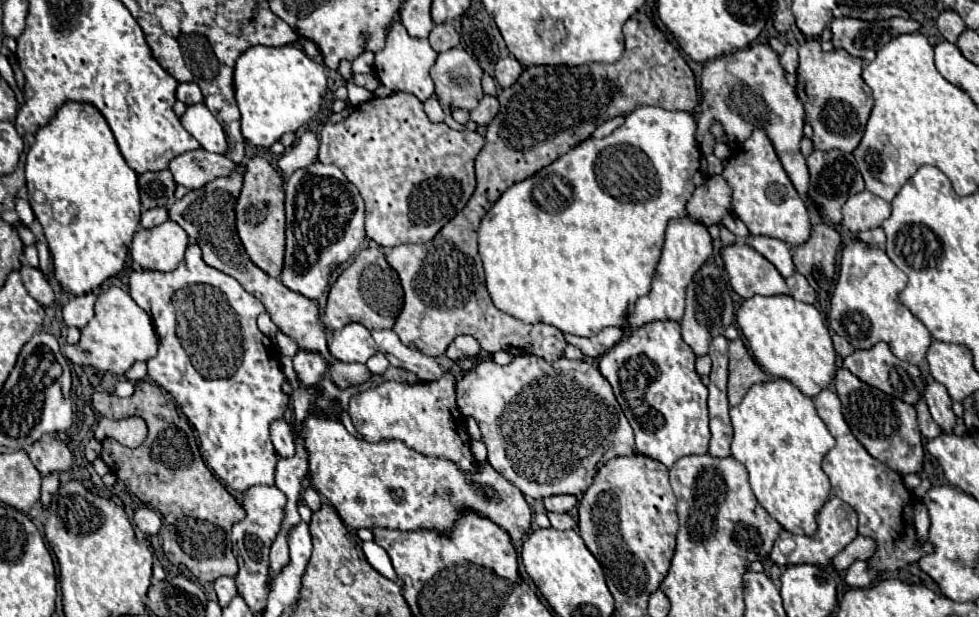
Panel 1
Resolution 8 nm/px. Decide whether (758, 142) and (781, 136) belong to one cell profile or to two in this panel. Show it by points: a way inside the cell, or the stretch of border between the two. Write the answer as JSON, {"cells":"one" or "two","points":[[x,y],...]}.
{"cells":"two","points":[[743,144],[751,136],[754,128],[765,128],[795,191],[801,196],[801,199],[810,211]]}

